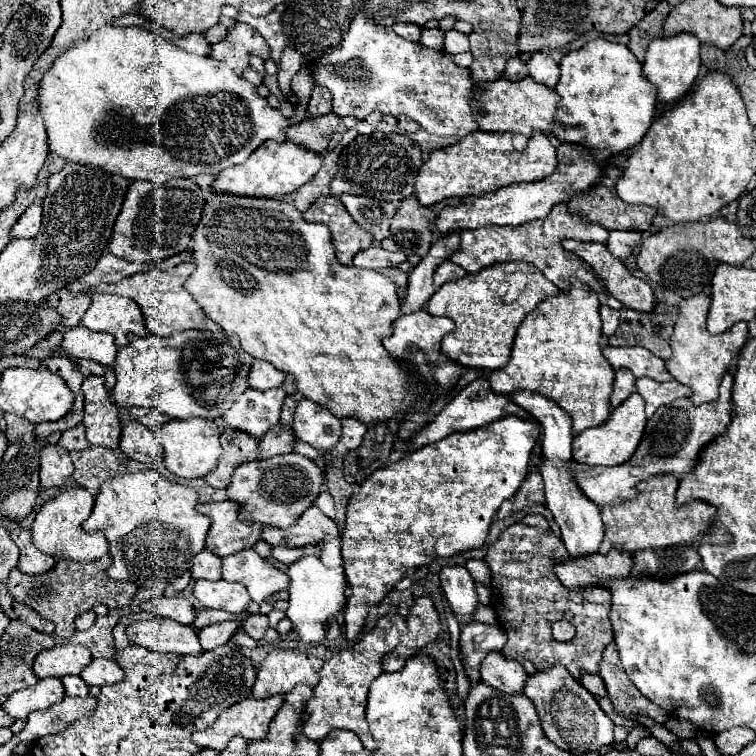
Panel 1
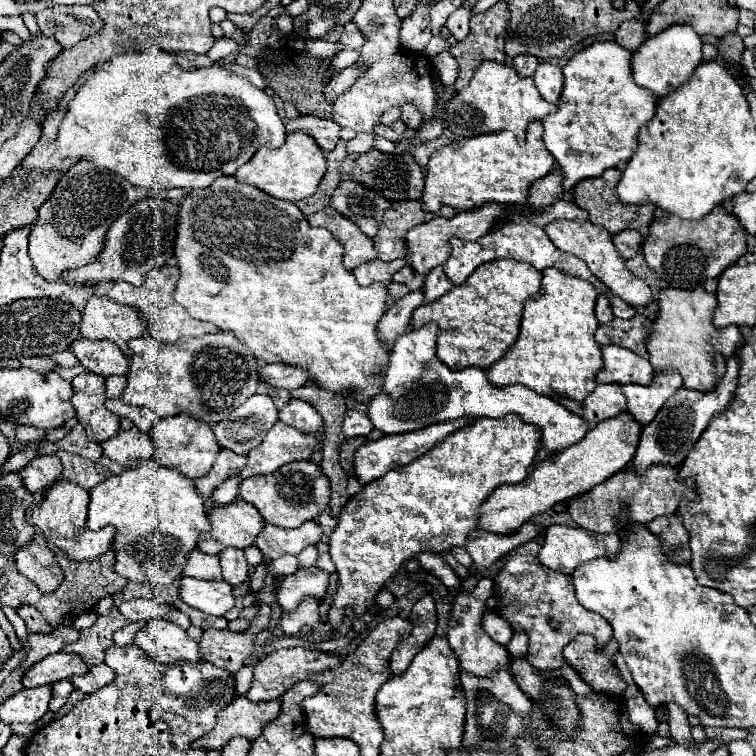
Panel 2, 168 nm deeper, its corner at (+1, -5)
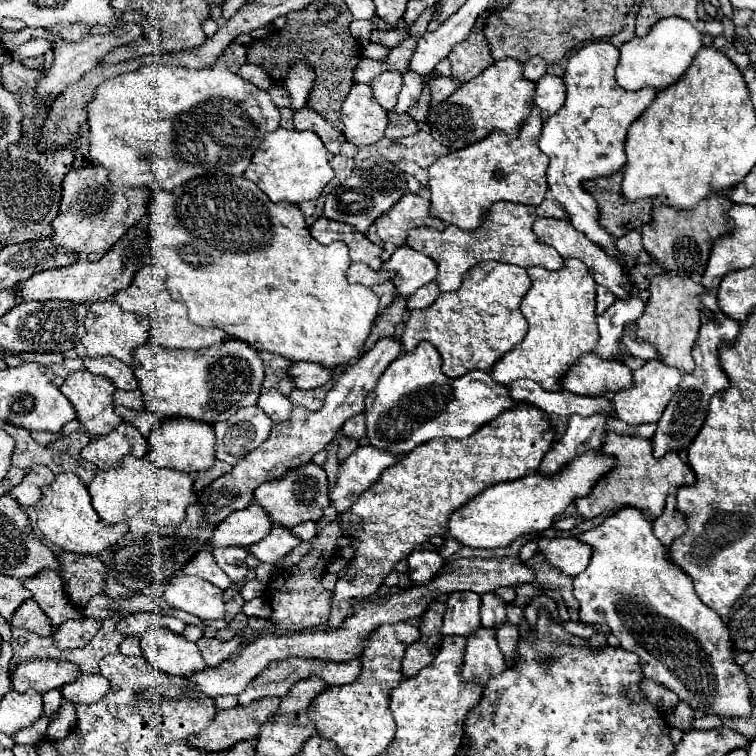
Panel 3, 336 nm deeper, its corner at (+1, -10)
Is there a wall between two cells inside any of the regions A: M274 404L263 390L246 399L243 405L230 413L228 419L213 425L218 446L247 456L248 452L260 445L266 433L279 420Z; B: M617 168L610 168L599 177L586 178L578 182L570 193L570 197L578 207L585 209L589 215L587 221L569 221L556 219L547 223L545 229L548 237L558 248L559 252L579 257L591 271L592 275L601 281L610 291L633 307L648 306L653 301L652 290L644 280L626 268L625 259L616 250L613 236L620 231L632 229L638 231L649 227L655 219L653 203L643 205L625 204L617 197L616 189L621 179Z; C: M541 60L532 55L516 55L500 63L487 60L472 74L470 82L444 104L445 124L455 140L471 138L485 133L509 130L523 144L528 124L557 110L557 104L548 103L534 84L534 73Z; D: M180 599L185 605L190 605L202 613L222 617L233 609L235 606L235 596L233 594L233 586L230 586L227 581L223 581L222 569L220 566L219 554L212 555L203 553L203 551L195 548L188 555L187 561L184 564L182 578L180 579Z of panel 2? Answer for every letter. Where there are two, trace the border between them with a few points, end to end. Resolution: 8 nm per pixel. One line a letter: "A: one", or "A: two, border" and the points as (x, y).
A: one
B: two, border (588, 220), (607, 229), (613, 235)
C: two, border (509, 59), (510, 64), (521, 76), (532, 77)
D: two, border (182, 576), (188, 575), (205, 580), (222, 580)

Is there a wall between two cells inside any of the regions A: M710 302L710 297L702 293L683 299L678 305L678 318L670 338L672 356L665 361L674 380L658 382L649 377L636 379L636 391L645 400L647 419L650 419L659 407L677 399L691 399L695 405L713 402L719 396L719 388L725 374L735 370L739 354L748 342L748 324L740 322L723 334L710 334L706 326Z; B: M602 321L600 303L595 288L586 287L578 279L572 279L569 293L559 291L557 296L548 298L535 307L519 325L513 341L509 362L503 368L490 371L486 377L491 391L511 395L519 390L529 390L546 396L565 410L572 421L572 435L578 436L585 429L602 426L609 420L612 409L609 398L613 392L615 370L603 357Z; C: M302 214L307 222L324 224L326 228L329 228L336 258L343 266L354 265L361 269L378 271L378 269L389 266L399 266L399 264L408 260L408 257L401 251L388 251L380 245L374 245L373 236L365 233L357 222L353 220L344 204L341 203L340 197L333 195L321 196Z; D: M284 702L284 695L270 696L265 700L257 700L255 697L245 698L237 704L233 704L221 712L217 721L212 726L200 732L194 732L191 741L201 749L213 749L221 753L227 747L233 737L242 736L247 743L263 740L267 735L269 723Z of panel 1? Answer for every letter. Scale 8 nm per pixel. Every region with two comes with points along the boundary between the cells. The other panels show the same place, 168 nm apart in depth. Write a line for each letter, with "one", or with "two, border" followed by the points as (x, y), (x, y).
A: two, border (674, 380), (680, 381), (689, 389), (691, 393), (690, 398)
B: one
C: two, border (373, 244), (365, 249), (361, 249), (352, 258), (352, 264)
D: one

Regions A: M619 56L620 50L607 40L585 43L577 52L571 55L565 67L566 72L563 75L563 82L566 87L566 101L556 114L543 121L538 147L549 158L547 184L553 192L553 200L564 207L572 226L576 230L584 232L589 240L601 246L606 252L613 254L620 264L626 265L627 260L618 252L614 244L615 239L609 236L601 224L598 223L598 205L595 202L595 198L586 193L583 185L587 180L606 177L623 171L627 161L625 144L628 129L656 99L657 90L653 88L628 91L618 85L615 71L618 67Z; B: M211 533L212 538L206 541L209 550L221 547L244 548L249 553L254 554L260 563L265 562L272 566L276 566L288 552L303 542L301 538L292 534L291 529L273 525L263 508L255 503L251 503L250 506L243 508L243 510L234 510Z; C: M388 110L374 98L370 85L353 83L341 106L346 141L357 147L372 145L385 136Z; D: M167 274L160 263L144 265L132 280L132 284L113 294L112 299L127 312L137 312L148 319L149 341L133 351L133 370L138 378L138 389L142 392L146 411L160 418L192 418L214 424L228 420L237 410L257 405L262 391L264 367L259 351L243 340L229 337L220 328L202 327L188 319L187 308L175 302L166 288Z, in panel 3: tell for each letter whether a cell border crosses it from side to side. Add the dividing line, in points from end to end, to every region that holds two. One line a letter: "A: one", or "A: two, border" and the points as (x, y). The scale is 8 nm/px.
A: one
B: two, border (273, 525), (262, 539), (246, 548)
C: one
D: two, border (229, 337), (212, 345), (197, 349), (169, 348), (159, 345), (155, 341), (149, 341)

